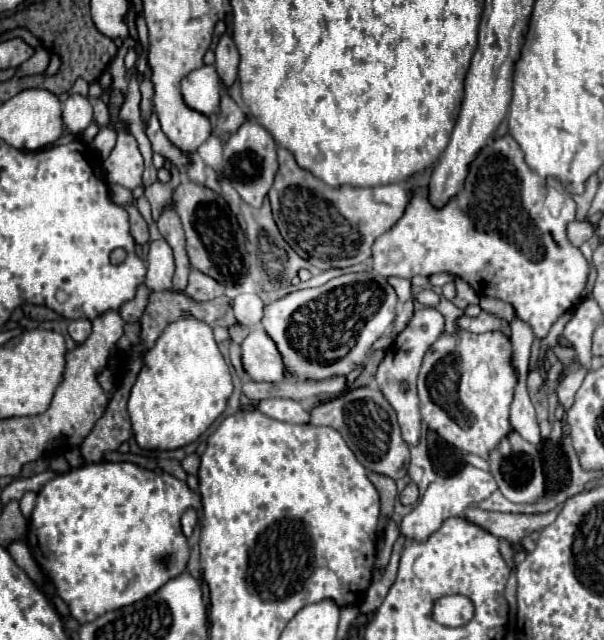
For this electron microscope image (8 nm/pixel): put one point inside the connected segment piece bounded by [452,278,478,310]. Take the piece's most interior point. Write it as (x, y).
(466, 296)

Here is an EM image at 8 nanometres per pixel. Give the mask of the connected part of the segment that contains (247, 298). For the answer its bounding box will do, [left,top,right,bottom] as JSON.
[234,294,264,326]

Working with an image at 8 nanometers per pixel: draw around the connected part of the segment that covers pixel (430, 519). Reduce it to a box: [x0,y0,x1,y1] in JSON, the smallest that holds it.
[400,464,498,542]

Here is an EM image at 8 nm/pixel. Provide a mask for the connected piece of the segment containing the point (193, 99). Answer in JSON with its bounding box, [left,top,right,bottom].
[182,66,220,116]

